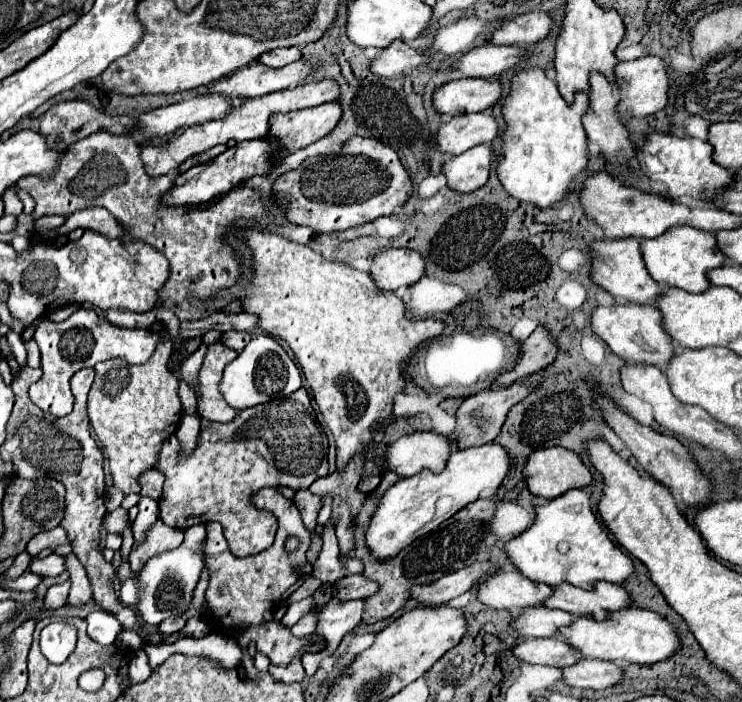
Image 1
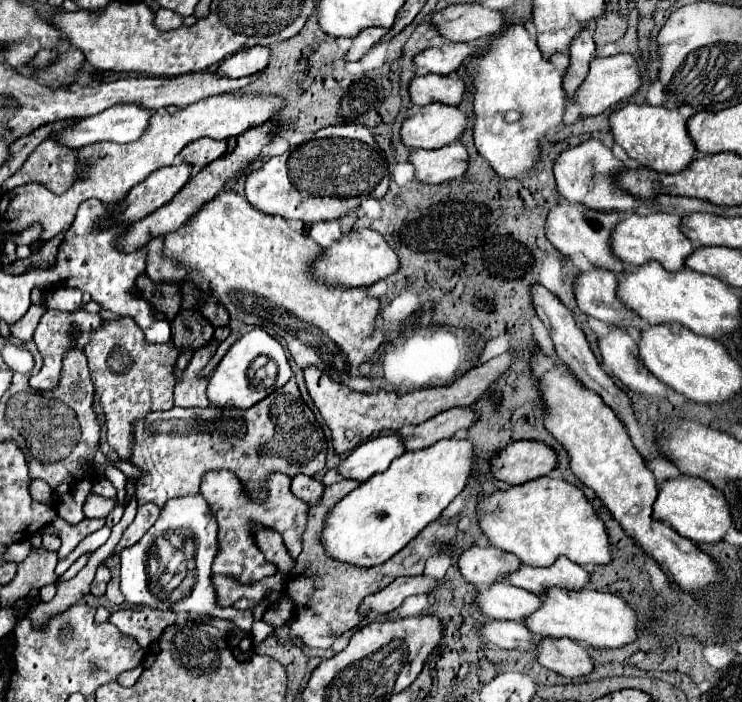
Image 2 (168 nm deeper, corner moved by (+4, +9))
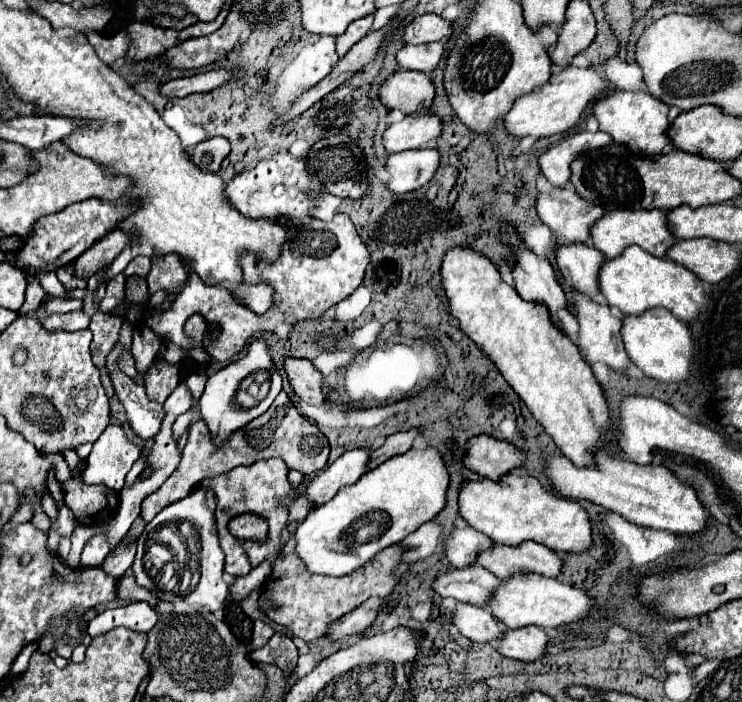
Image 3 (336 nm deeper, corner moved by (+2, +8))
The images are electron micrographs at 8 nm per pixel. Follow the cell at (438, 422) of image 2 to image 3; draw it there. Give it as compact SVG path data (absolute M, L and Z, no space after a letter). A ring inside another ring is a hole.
M410 429L410 431L404 431L404 433L394 433L394 435L390 435L382 447L378 447L378 449L372 451L370 469L382 465L384 461L392 459L394 455L406 453L406 451L414 445L414 439L416 439L420 433L422 433L420 429Z

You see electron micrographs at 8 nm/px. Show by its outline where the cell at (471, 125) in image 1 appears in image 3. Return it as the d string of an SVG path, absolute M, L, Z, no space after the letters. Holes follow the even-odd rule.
M434 113L406 115L402 121L392 123L384 133L384 147L388 153L408 151L408 149L426 149L436 143L442 135L444 123Z

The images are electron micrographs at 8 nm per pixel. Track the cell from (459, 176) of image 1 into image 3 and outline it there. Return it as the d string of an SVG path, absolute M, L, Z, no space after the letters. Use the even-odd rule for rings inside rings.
M420 149L420 151L402 151L392 153L386 163L390 173L388 187L394 193L408 193L420 189L440 169L440 151L438 149Z

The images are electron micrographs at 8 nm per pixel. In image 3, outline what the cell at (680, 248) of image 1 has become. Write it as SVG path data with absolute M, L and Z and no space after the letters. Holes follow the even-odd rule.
M642 209L608 211L606 217L602 217L602 221L598 221L598 225L594 225L594 233L592 233L592 245L596 249L600 249L608 259L622 255L624 249L630 247L630 245L638 245L638 247L642 247L644 251L648 251L656 257L666 257L668 249L674 243L676 243L676 237L668 229L666 213L658 211L658 209L652 209L652 211L642 211Z

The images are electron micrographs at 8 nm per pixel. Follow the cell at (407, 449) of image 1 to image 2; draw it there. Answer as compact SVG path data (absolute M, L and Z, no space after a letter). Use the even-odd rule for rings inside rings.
M378 436L362 442L348 456L344 456L338 466L338 474L346 480L366 482L372 474L384 472L384 468L388 468L390 462L400 454L404 454L400 436Z

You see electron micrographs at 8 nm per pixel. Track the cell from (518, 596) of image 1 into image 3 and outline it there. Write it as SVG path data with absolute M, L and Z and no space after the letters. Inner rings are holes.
M456 529L446 541L446 559L456 569L470 567L476 563L482 551L488 551L492 547L492 539L478 533L476 529Z

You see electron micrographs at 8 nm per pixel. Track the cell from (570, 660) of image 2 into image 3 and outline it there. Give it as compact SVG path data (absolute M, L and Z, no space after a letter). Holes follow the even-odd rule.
M540 627L530 629L514 629L506 631L506 637L500 641L500 651L518 661L540 661L548 655L550 637Z

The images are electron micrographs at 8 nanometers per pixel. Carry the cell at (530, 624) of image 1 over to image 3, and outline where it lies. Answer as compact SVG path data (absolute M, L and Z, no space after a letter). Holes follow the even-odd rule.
M482 565L466 569L450 569L434 581L434 591L440 597L452 597L460 603L490 607L490 595L500 587L500 579Z

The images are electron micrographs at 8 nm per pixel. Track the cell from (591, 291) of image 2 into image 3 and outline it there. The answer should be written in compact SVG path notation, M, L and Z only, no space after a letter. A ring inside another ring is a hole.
M558 245L556 251L562 277L578 293L600 301L598 273L606 257L592 245Z

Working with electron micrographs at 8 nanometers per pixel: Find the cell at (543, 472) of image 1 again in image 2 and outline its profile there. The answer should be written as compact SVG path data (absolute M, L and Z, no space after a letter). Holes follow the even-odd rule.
M520 440L508 444L500 456L492 456L490 470L496 480L508 484L524 484L538 476L546 476L556 468L556 454L542 442Z

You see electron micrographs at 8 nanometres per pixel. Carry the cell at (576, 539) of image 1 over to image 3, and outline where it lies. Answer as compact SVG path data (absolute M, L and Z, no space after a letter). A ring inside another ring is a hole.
M510 473L510 475L504 475L500 481L490 481L490 479L466 481L460 489L458 505L460 505L462 519L466 519L476 531L484 533L486 537L490 537L494 543L500 543L500 545L518 547L524 541L536 541L562 555L564 553L582 553L592 547L592 523L590 523L586 509L578 501L554 493L550 487L542 485L532 475L520 477L520 475Z

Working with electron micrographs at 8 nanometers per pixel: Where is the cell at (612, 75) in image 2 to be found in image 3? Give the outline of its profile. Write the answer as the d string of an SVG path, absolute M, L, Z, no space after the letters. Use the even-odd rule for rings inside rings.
M566 67L558 75L552 75L552 79L542 85L542 89L536 89L534 93L520 97L512 109L510 115L506 115L506 131L514 137L548 137L554 133L564 133L570 127L574 127L588 105L598 101L600 97L608 95L608 81L600 77L600 73L594 67Z

